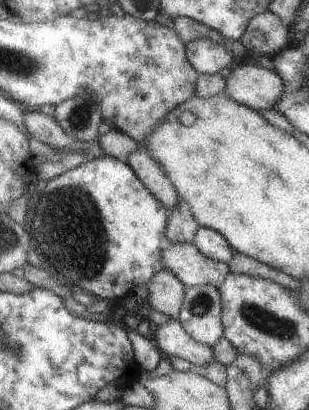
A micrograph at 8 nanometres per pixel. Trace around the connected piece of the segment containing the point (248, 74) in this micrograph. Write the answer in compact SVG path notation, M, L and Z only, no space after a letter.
M236 62L224 78L223 93L254 110L272 109L283 91L283 80L276 71Z

